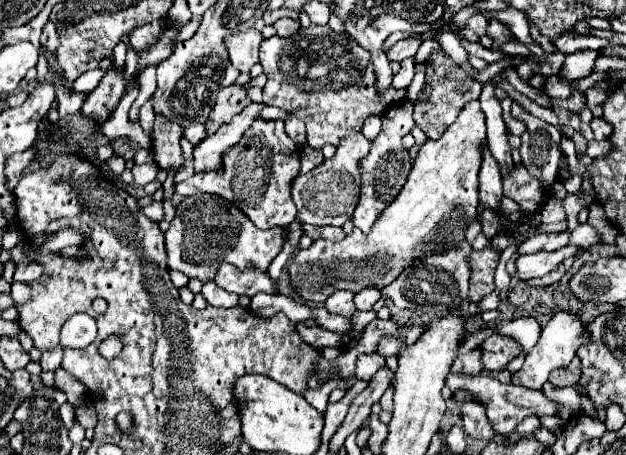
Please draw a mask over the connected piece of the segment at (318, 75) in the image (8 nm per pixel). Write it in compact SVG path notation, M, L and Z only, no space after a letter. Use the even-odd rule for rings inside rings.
M329 26L299 28L299 32L289 38L273 36L263 40L259 58L267 74L263 102L301 118L307 126L307 142L311 148L323 148L325 144L337 146L341 138L359 132L367 116L383 112L389 104L405 98L405 90L395 88L389 88L385 96L377 96L369 52L351 36L335 34ZM293 48L295 54L291 54ZM287 56L295 56L295 84L289 82L283 70Z

